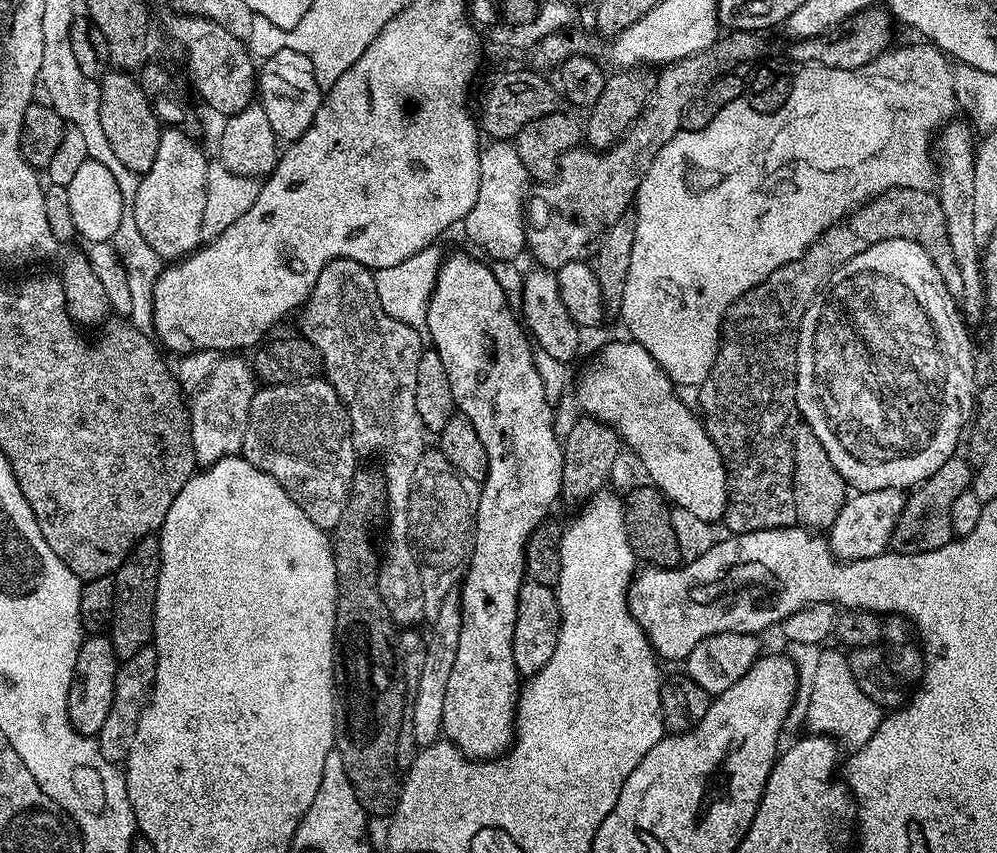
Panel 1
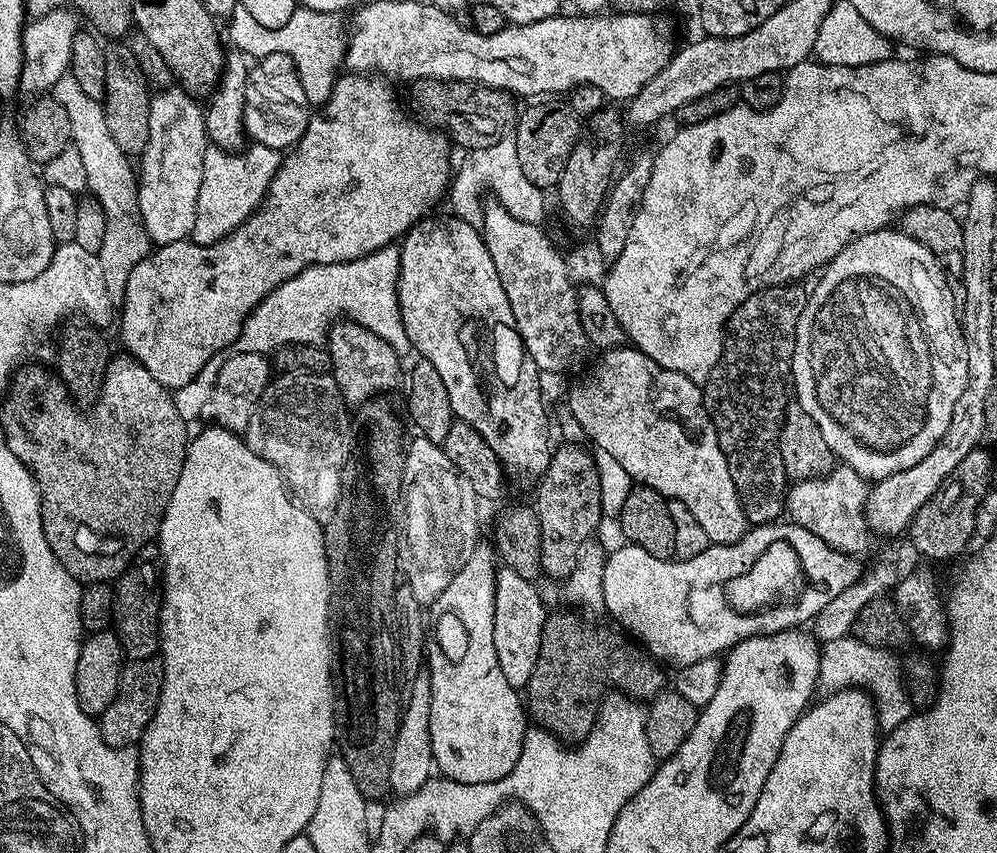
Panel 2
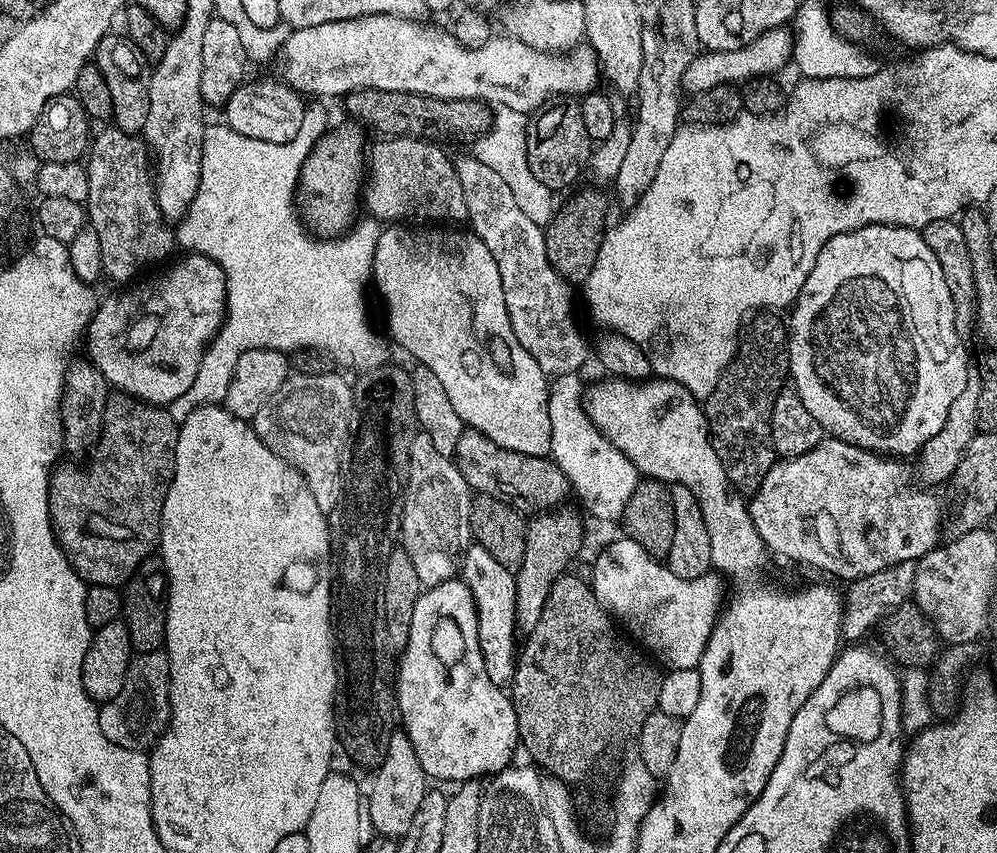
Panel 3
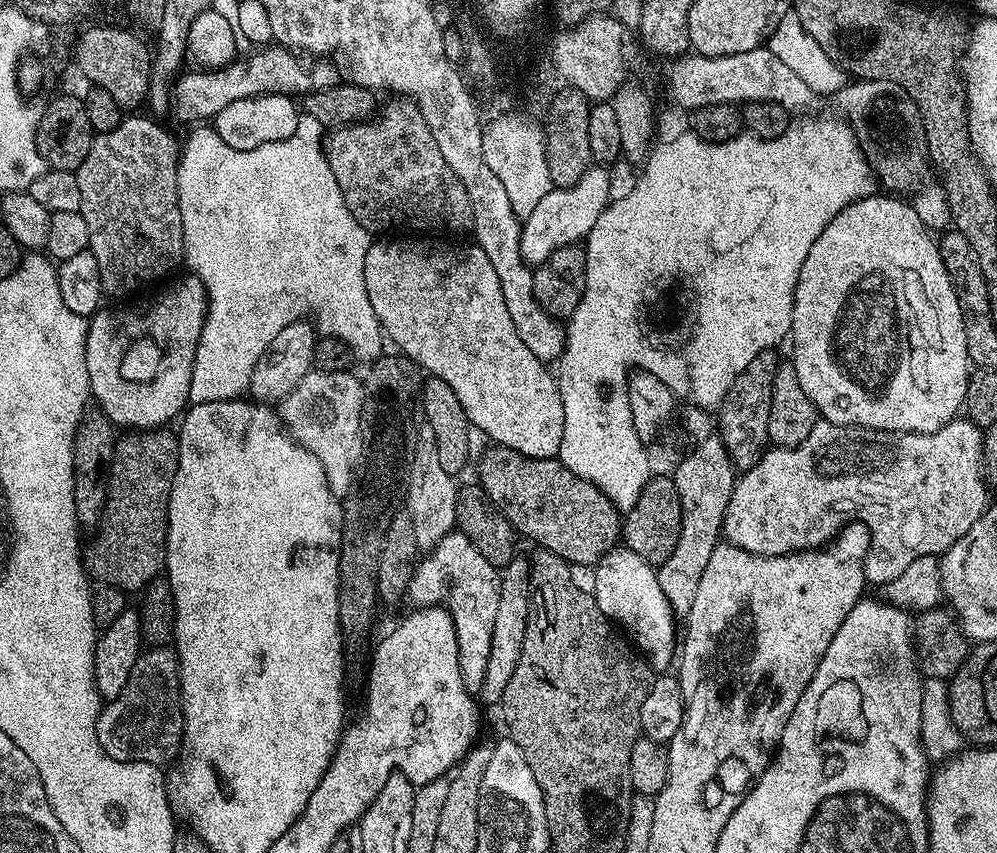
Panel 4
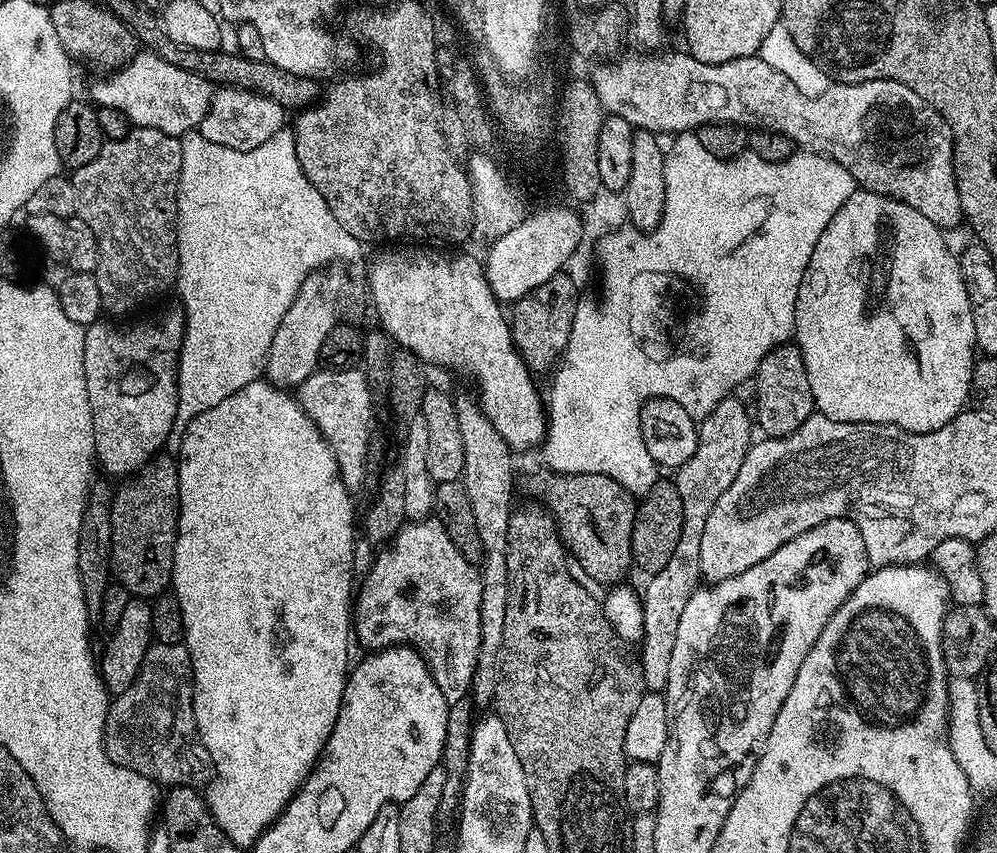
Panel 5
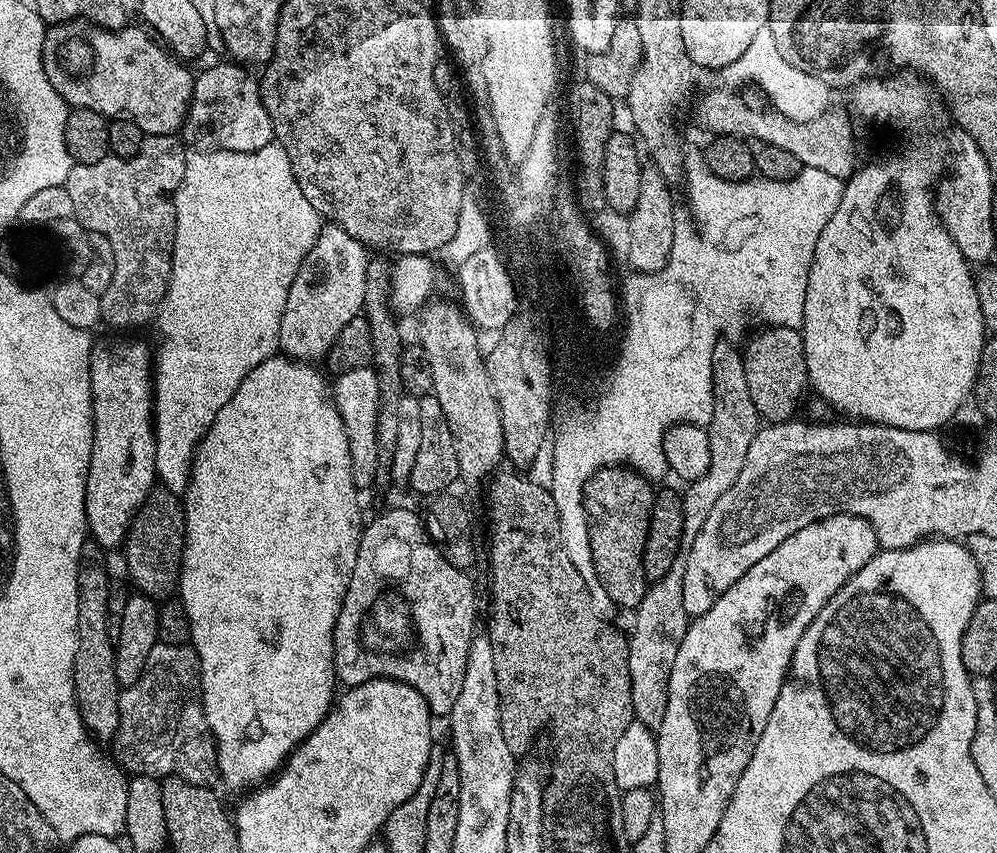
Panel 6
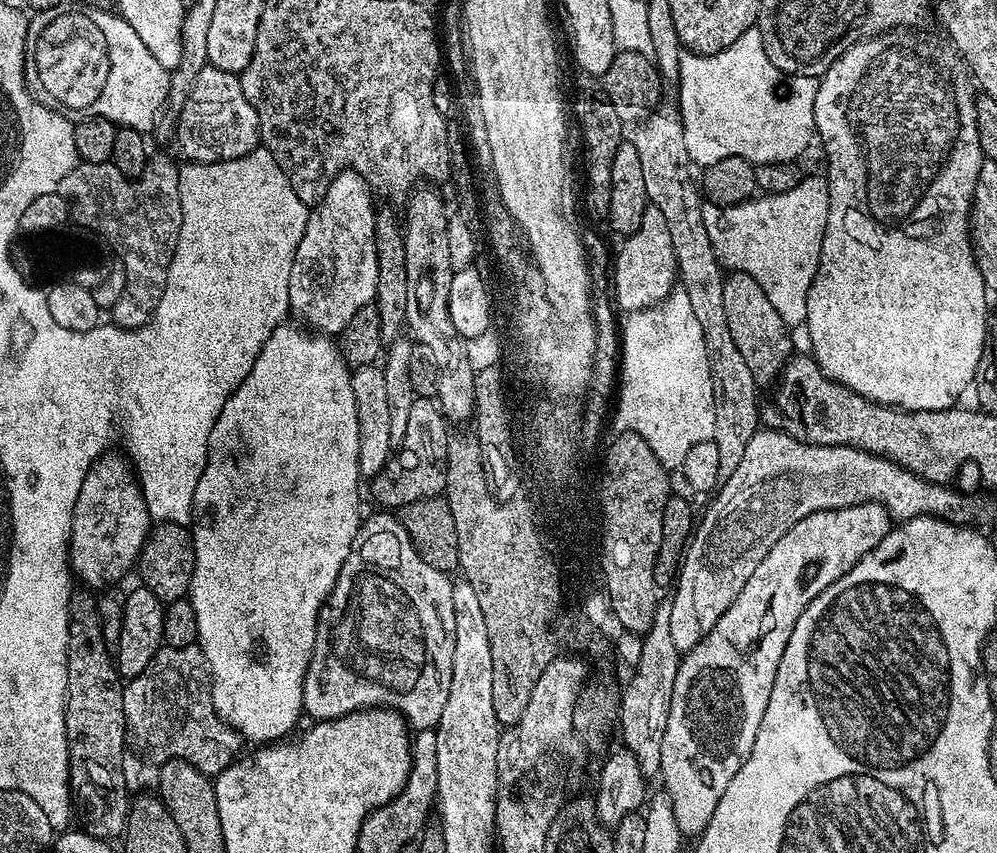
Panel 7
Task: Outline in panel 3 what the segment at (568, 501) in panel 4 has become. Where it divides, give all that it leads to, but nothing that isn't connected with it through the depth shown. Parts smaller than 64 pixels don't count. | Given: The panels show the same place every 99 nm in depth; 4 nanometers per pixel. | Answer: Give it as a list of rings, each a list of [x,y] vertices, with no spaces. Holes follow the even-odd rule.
[[[465,427],[462,438],[458,438],[454,459],[473,493],[498,498],[525,514],[547,514],[559,509],[570,495],[568,480],[554,459],[506,450],[498,446],[498,442],[486,438],[486,434],[477,428]]]

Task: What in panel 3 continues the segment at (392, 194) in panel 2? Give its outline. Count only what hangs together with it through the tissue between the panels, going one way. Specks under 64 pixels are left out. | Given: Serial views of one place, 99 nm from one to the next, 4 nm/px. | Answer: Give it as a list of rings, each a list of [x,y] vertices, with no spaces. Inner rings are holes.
[[[347,123],[337,132],[329,130],[320,137],[300,171],[296,194],[298,211],[305,225],[320,238],[343,237],[357,219],[356,204],[358,208],[358,197],[366,179],[366,144],[364,148],[361,129],[355,123]],[[184,254],[173,268],[166,269],[161,276],[143,280],[125,287],[128,288],[125,292],[108,296],[105,300],[103,297],[97,303],[96,312],[86,329],[87,355],[117,393],[135,396],[145,404],[172,406],[175,400],[183,401],[186,390],[194,386],[194,377],[198,374],[204,353],[224,322],[229,305],[228,282],[224,279],[223,270],[213,260],[199,254]]]

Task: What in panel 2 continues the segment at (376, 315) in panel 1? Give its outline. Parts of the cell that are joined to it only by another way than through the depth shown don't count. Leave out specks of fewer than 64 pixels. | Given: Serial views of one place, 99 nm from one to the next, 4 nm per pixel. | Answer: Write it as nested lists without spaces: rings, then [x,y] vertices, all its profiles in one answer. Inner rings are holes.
[[[337,322],[328,329],[326,347],[332,355],[331,376],[335,378],[340,393],[344,396],[344,403],[349,406],[359,406],[373,398],[383,397],[391,388],[401,387],[402,372],[400,376],[399,364],[401,357],[397,355],[396,349],[387,344],[380,336],[375,336],[369,328],[363,328],[360,324],[351,322]]]

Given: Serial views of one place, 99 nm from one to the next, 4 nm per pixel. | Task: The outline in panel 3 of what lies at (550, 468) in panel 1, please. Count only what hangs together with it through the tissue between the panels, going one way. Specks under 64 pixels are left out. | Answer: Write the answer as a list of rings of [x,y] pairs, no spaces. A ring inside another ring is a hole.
[[[388,226],[379,233],[376,238],[376,249],[374,250],[374,262],[372,263],[372,280],[374,288],[380,291],[380,296],[384,299],[384,312],[388,315],[387,335],[400,348],[405,348],[416,364],[424,364],[442,382],[442,387],[446,389],[446,395],[450,398],[450,403],[454,406],[454,411],[458,413],[458,418],[462,418],[465,425],[470,428],[477,428],[486,438],[498,442],[506,450],[514,450],[518,454],[530,454],[531,456],[548,456],[551,453],[551,426],[550,414],[548,413],[548,392],[549,377],[544,374],[538,362],[526,354],[522,342],[514,334],[510,326],[510,314],[506,310],[506,294],[502,294],[502,278],[498,274],[498,262],[494,262],[494,254],[486,250],[486,242],[478,238],[475,232],[465,230],[465,232],[451,232],[448,226]],[[453,578],[442,582],[441,584],[433,584],[425,587],[421,591],[420,596],[414,602],[414,610],[412,611],[412,617],[410,618],[410,630],[408,631],[408,645],[404,647],[404,651],[400,654],[398,661],[398,667],[396,669],[396,675],[394,677],[394,704],[398,709],[398,716],[404,719],[404,725],[402,725],[403,731],[410,738],[410,742],[414,746],[414,754],[418,754],[418,762],[422,762],[422,770],[425,776],[431,778],[433,781],[436,780],[456,780],[455,782],[463,782],[466,780],[474,780],[477,778],[488,778],[497,772],[501,772],[503,768],[509,767],[513,763],[512,755],[515,754],[516,748],[518,752],[518,745],[520,744],[520,735],[518,734],[518,718],[516,717],[516,711],[512,705],[512,697],[501,685],[493,682],[490,677],[486,674],[486,666],[484,665],[484,652],[480,648],[480,639],[478,638],[478,614],[476,613],[476,602],[472,599],[472,591],[468,589],[467,584],[464,583],[463,579]]]

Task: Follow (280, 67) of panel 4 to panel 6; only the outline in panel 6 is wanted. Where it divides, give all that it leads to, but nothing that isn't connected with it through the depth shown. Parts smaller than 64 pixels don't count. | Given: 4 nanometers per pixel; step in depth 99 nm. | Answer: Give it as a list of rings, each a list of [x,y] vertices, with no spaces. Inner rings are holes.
[[[82,19],[51,25],[44,33],[44,69],[48,80],[72,108],[94,110],[109,118],[130,119],[143,130],[145,136],[179,133],[184,127],[188,103],[192,101],[193,73],[188,73],[180,65],[183,63],[169,55],[143,27],[132,27],[125,26],[118,32],[111,32]]]

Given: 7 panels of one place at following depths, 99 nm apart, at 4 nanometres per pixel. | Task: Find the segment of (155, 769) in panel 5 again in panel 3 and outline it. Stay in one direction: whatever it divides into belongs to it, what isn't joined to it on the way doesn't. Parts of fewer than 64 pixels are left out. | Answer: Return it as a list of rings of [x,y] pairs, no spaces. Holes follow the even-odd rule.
[[[167,651],[141,652],[133,655],[124,675],[122,690],[118,690],[118,698],[110,698],[99,705],[98,726],[102,726],[104,737],[123,748],[151,749],[168,731],[172,719],[169,674],[170,662]]]

